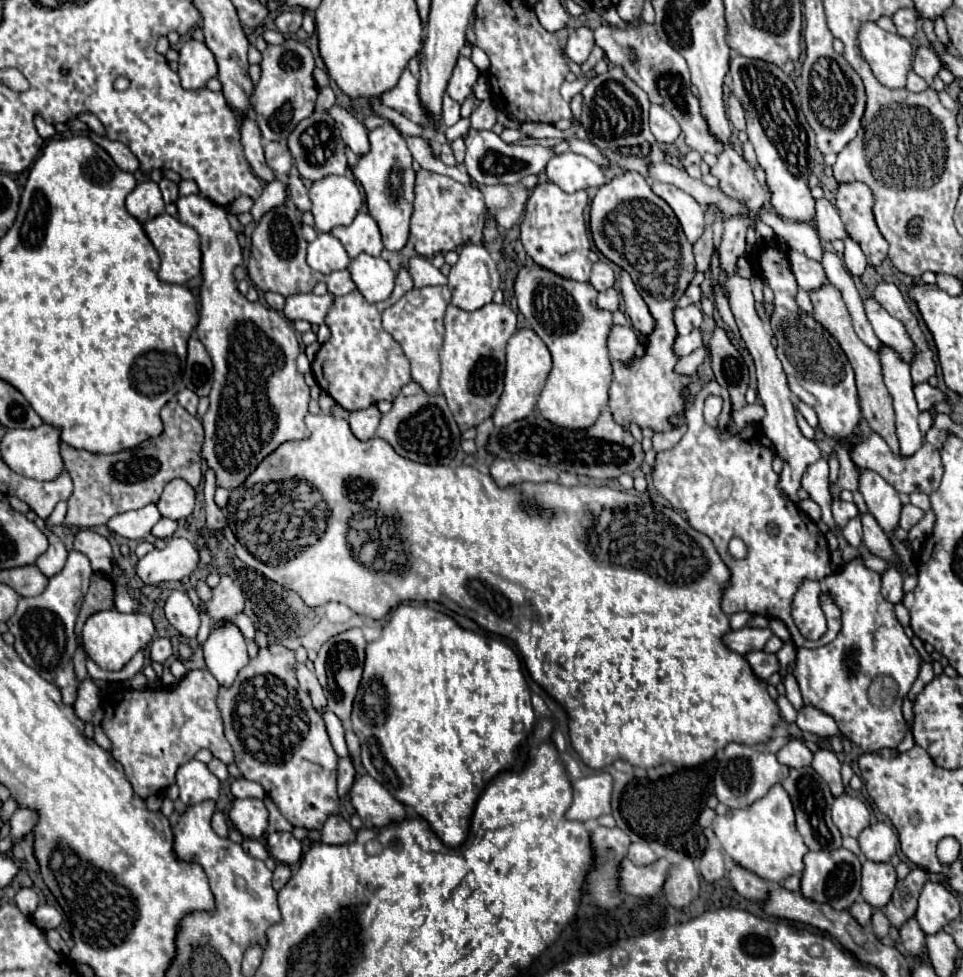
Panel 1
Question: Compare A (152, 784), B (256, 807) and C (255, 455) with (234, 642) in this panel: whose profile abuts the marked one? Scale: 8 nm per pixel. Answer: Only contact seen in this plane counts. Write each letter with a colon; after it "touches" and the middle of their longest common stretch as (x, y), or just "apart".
A: touches (213, 676)
B: apart
C: apart

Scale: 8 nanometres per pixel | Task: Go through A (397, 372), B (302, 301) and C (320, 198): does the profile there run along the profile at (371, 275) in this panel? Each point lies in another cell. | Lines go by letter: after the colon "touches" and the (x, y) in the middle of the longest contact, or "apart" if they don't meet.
A: touches (380, 300)
B: apart
C: apart

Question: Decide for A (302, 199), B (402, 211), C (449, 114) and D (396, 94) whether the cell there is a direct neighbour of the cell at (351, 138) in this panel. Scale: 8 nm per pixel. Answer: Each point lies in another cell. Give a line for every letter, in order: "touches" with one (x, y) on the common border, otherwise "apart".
A: apart
B: touches (369, 145)
C: apart
D: apart

